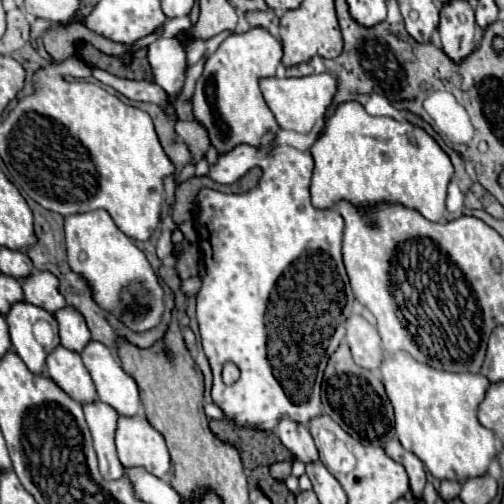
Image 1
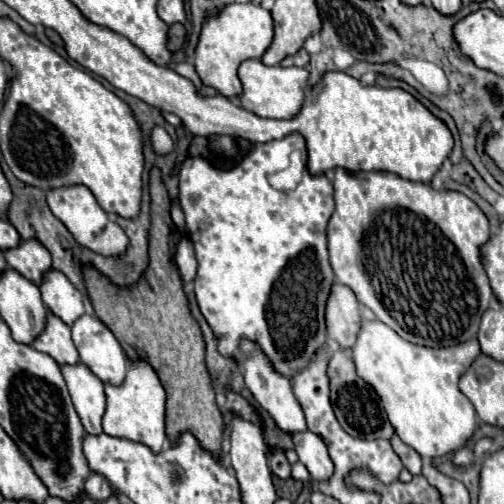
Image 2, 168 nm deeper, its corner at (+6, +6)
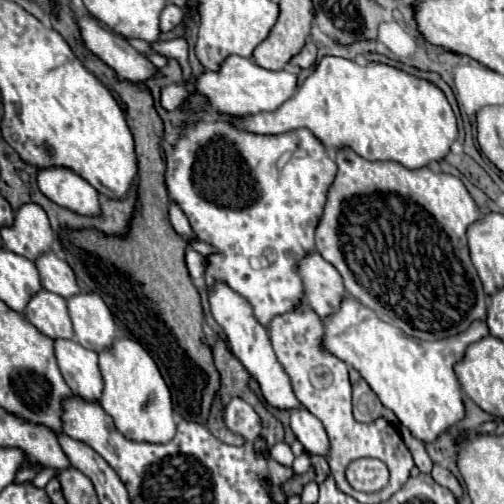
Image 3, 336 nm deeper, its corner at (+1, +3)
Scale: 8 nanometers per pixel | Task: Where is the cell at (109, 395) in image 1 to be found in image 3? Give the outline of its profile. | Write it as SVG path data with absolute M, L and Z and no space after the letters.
M80 293L70 297L68 313L74 323L76 341L82 343L82 347L100 353L118 337L114 317L98 293Z

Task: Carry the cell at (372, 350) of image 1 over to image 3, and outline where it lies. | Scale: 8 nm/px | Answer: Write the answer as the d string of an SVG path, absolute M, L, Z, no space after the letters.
M308 253L300 261L298 269L310 307L314 307L320 319L326 319L326 315L336 311L338 303L342 303L342 299L348 295L342 283L342 275L338 275L338 271L326 263L320 253Z

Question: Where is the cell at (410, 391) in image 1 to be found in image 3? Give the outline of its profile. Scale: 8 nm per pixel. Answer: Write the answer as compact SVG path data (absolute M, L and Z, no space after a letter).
M348 297L342 301L336 313L324 319L324 327L324 347L346 365L354 367L378 395L382 405L388 407L398 417L398 421L408 427L410 433L422 443L434 443L440 433L464 419L466 407L454 365L464 359L468 345L488 335L488 325L484 321L474 321L464 333L456 337L420 341L408 337L396 325L378 319L372 309Z

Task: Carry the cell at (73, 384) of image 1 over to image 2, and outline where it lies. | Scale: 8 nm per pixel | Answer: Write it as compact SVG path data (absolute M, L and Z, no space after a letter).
M47 312L43 332L33 340L33 348L53 356L57 364L75 364L79 360L77 348L71 340L71 328L55 314Z

